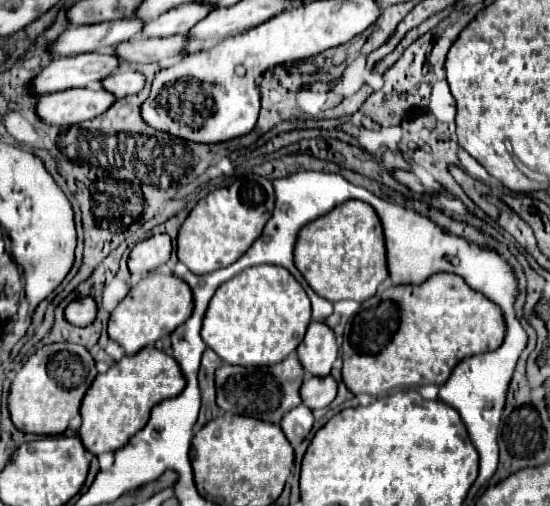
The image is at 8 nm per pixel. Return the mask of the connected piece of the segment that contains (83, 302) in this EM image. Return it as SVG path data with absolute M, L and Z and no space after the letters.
M80 296L80 298L72 300L64 310L64 318L72 326L88 326L88 324L92 324L96 314L98 314L98 306L96 306L94 298L90 298L90 296Z

